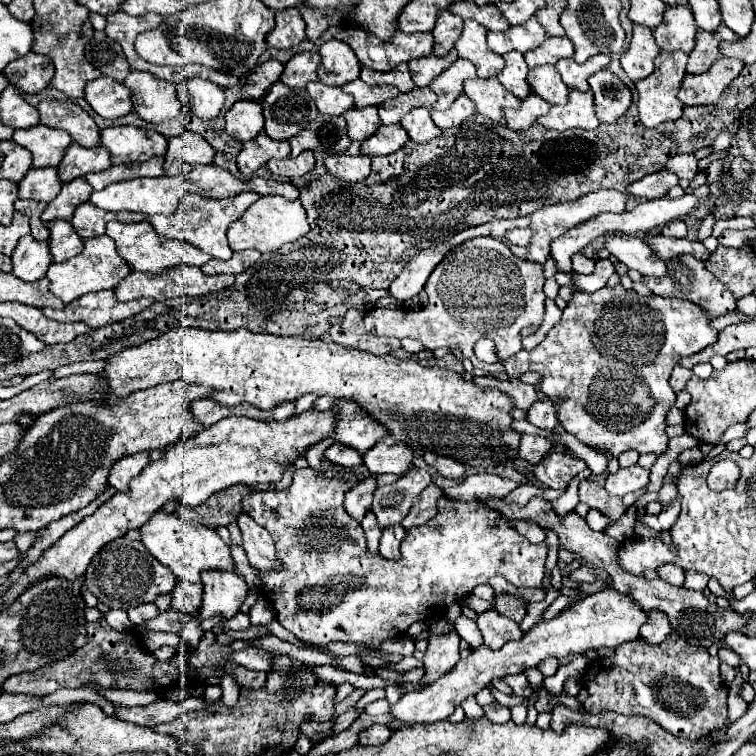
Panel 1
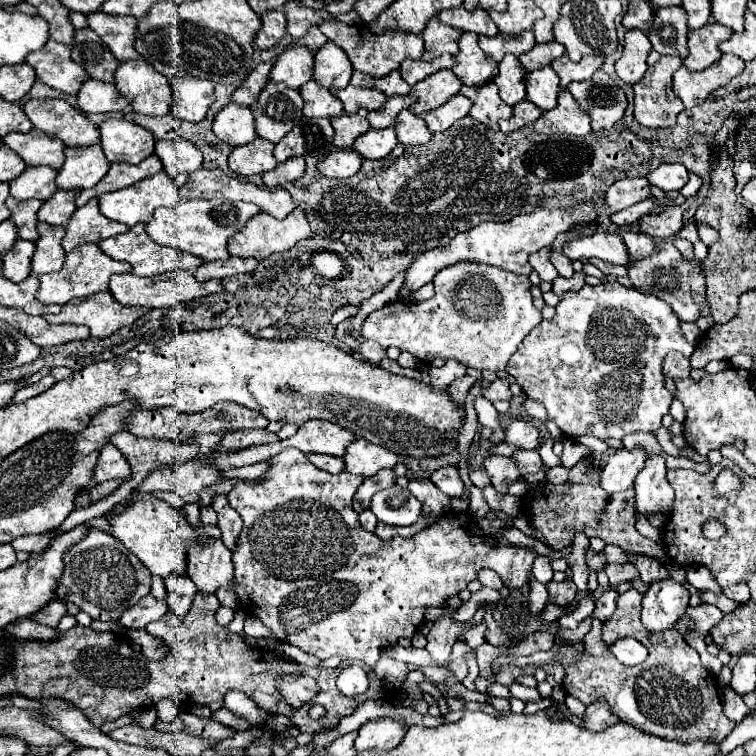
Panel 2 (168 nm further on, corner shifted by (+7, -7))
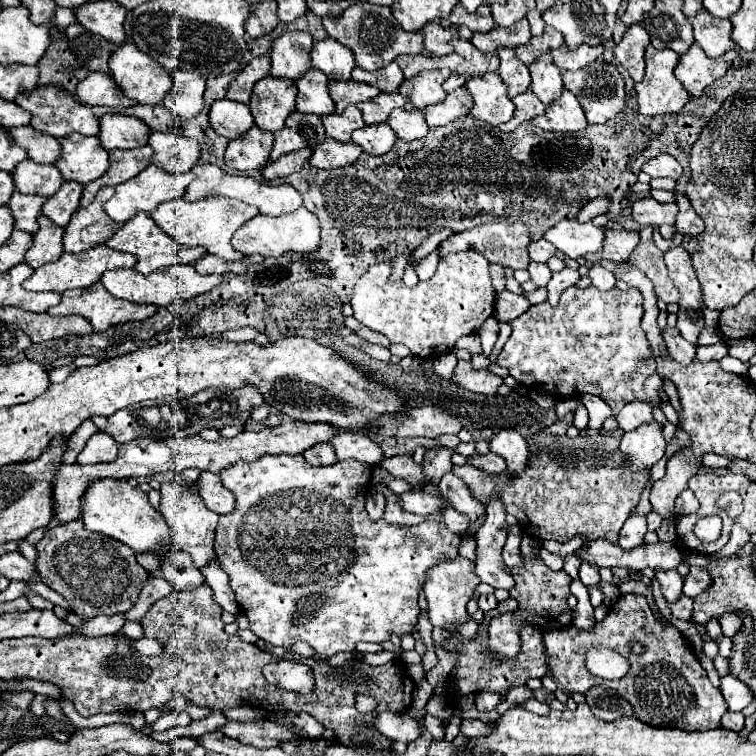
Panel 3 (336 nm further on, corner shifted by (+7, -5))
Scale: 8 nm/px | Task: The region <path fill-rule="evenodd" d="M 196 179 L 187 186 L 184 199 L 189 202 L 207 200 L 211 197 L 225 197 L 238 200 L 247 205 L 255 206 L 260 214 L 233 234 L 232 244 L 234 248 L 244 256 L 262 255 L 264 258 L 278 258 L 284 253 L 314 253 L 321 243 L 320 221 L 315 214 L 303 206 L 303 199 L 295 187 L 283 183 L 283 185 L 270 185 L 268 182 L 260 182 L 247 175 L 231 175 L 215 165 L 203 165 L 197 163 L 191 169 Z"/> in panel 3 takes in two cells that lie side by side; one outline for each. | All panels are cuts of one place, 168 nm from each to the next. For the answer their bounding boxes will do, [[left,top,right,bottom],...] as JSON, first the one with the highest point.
[[184,163,303,216],[233,207,321,258]]

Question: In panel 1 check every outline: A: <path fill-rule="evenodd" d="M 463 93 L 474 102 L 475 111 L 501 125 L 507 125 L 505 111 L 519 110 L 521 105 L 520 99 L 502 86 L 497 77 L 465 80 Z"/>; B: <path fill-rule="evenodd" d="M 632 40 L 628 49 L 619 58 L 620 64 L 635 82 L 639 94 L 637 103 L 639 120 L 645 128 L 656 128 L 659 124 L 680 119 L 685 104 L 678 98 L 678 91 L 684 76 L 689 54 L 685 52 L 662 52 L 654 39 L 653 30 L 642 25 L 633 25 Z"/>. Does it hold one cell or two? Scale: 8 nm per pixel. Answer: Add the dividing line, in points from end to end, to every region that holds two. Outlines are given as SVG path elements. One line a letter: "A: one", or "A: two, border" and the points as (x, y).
A: one
B: two, border (660, 50), (653, 60), (653, 70), (646, 77), (638, 79), (635, 83)

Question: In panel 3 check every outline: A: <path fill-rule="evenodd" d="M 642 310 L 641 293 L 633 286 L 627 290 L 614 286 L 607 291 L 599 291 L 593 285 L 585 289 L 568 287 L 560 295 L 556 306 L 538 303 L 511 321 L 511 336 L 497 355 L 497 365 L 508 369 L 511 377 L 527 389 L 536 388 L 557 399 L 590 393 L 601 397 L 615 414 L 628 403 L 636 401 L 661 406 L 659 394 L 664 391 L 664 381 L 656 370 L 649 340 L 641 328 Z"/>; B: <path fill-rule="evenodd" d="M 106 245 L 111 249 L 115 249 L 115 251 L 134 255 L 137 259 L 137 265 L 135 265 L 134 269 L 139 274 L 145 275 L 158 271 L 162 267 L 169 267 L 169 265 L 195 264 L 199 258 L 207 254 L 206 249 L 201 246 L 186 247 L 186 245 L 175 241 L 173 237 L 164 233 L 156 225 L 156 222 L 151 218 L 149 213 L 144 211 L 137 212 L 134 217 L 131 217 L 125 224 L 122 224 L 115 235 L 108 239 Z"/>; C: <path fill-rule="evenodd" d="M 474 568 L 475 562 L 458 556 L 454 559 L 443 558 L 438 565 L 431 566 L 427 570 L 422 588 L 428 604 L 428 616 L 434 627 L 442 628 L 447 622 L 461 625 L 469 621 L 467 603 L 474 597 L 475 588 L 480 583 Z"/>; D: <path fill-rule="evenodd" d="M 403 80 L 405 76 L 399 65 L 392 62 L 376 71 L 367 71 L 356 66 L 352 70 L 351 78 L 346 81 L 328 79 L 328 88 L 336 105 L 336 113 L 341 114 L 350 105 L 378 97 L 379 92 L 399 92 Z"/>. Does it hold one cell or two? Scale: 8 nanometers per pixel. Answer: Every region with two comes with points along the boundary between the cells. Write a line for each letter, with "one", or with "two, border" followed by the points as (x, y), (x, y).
A: one
B: one
C: one
D: two, border (351, 78), (372, 84), (380, 91)

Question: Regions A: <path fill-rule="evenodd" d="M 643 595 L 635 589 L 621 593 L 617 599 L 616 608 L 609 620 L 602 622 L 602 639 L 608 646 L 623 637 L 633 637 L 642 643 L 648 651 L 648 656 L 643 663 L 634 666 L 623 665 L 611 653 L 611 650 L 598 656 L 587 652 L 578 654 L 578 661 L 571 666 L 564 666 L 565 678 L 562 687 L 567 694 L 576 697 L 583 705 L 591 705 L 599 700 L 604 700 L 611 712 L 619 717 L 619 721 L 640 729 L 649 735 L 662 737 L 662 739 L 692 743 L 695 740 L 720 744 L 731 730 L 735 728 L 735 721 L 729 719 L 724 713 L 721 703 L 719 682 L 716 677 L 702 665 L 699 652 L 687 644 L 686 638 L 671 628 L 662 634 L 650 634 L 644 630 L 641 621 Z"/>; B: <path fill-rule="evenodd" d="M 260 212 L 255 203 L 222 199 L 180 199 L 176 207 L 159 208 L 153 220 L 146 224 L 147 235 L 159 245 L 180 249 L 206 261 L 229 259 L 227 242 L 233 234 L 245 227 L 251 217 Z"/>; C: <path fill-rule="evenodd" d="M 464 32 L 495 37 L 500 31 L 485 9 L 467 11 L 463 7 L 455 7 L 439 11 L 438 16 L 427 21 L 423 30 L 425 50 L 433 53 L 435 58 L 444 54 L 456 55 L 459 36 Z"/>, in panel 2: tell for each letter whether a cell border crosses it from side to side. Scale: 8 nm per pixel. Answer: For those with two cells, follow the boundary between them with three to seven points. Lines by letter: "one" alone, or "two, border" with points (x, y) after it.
A: one
B: one
C: two, border (438, 16), (446, 24), (458, 27), (463, 32)

